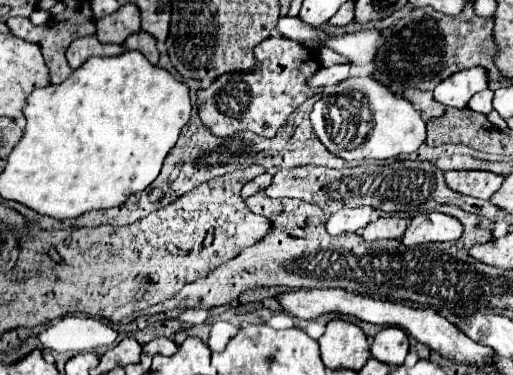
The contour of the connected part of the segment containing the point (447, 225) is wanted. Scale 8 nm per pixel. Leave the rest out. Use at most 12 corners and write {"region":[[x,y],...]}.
{"region":[[447,214],[415,216],[401,242],[459,240],[463,224]]}

